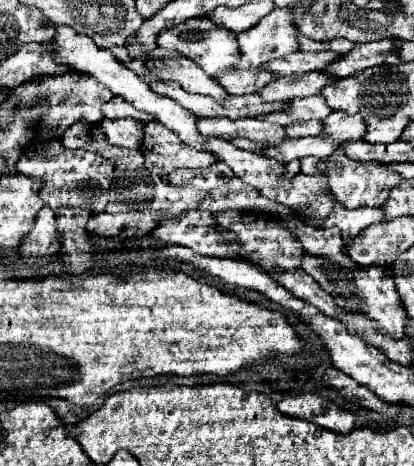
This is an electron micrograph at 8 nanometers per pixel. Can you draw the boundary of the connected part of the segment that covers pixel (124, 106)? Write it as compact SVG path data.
M112 98L110 102L106 102L106 106L102 106L102 116L110 118L110 120L120 120L120 118L132 118L132 120L140 120L140 122L154 120L148 114L142 114L140 110L130 108L130 102L122 102L122 98Z

